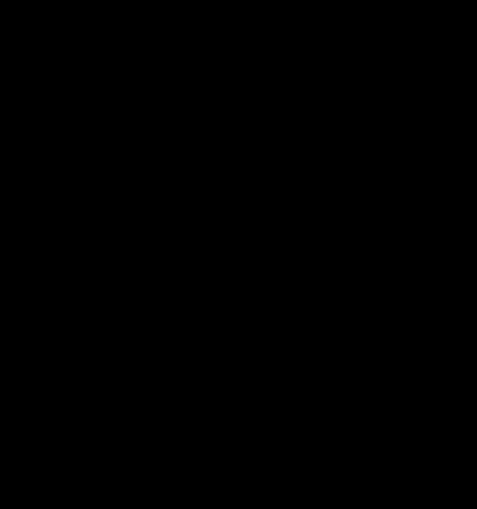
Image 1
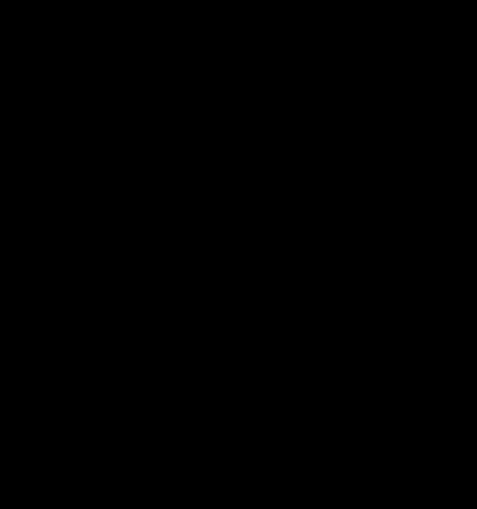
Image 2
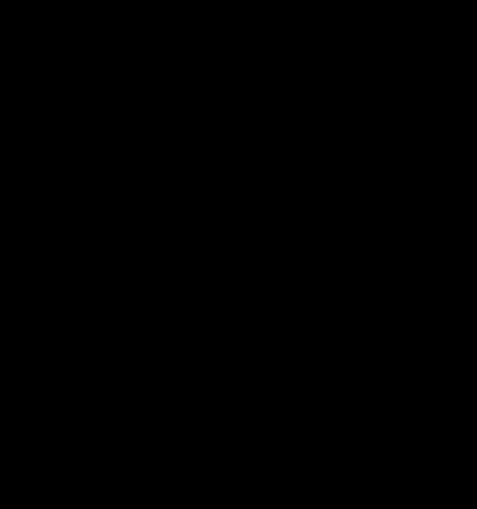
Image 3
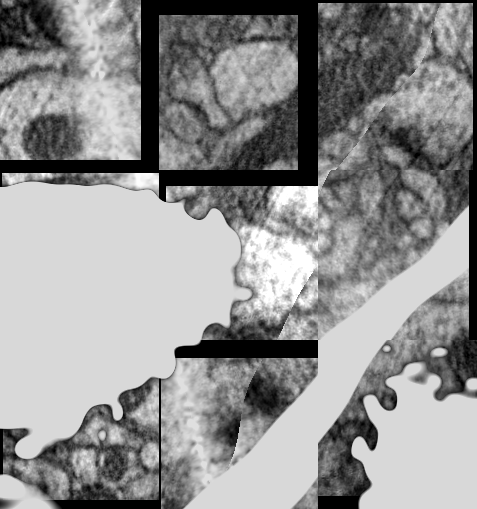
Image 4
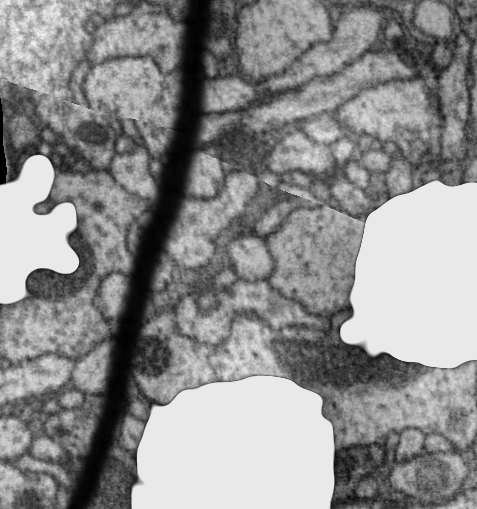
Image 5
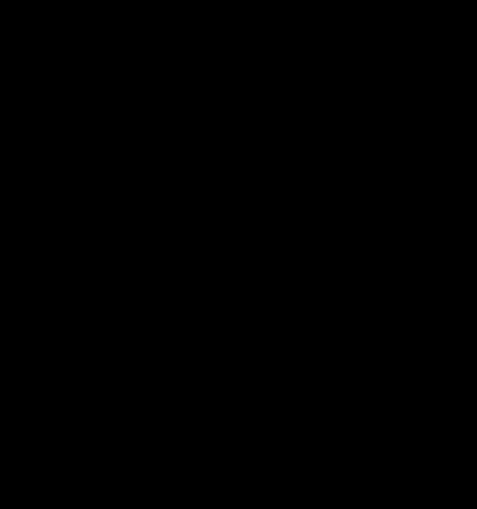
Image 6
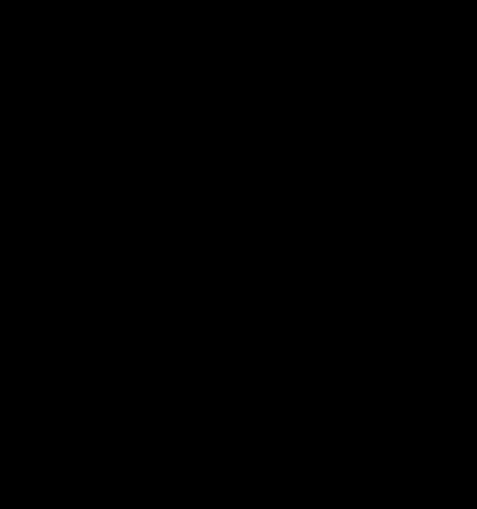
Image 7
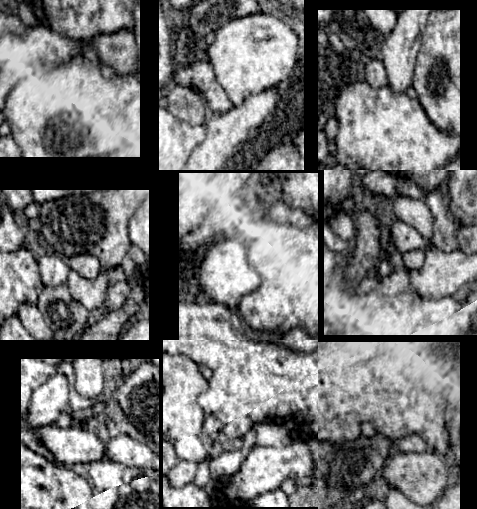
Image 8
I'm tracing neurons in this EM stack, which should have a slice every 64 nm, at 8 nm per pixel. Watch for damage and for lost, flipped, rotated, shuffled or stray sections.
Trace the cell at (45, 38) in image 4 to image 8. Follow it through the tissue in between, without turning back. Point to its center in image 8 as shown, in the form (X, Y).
(3, 24)

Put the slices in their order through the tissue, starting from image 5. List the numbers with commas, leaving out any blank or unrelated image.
5, 8, 4

